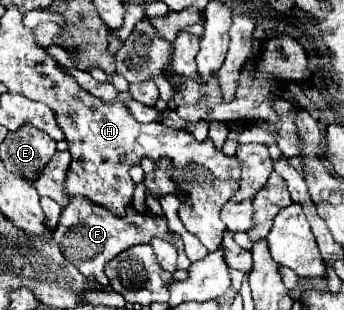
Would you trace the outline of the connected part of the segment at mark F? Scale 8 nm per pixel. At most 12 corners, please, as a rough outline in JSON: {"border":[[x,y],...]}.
{"border":[[70,198],[52,238],[84,276],[108,286],[104,264],[162,238],[164,216],[124,218]]}

